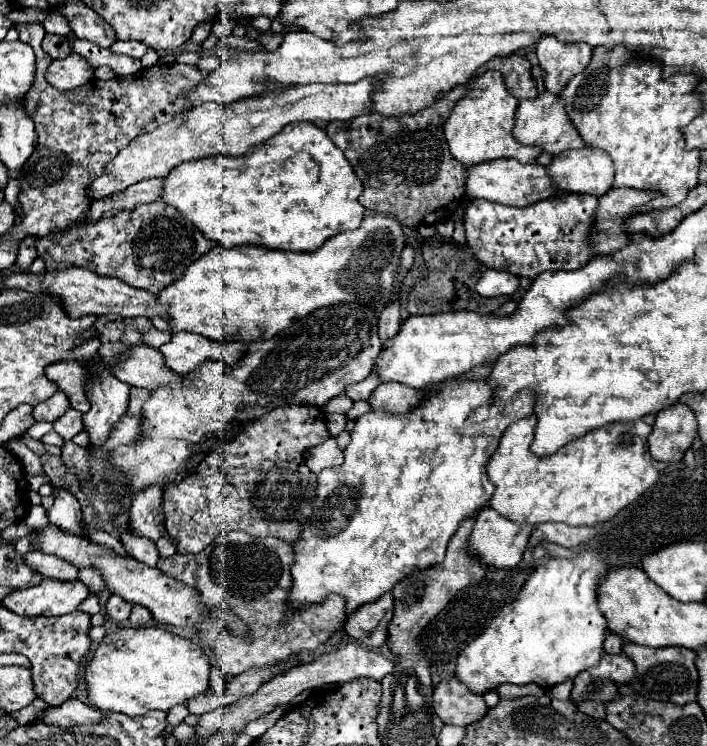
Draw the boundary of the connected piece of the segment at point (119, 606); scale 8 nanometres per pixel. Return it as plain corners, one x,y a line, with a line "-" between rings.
112,594
112,596
108,598
108,602
106,602
106,614
108,614
112,620
116,620
116,622
128,620
130,610
132,610
132,604
128,604
124,598
120,598
120,596
116,596
116,594

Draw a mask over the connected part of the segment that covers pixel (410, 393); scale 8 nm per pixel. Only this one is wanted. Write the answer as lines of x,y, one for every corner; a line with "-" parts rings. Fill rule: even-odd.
382,382
372,392
368,402
372,404
372,408
386,408
390,412
408,412
414,404
418,404
418,400
424,394
426,394
426,388
414,390
398,382

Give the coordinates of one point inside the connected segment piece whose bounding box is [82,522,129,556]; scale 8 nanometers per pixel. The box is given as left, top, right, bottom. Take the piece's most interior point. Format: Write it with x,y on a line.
101,537

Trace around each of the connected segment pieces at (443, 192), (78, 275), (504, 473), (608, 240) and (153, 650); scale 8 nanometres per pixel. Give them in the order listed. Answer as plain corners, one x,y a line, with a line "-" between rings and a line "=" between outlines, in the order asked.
470,82
458,84
416,114
382,116
372,112
356,120
334,120
328,124
326,132
330,140
344,150
356,176
364,184
364,192
358,198
364,208
394,216
408,228
438,224
458,212
466,194
468,168
450,154
444,138
444,122
452,108
468,94
468,88
=
72,268
72,270
60,270
60,272
46,272
42,276
30,274
30,272
20,272
20,274
12,274
6,276
6,288
22,288
22,290
48,290
54,296
60,296
64,310
72,316
72,318
80,318
80,316
104,316
104,314
118,314
122,318
136,318
136,316
146,316
146,318
154,318
154,316
162,316
164,320
168,320
168,312
158,314
156,306
158,306
158,298
148,292
148,290
136,290
116,278
98,278
94,272
86,272
84,268
=
530,414
514,424
510,424
500,440
498,450
488,462
488,478
496,486
494,496
490,500
490,508
508,516
510,520
522,524
542,524
542,522
564,522
568,526
592,526
598,522
606,522
614,518
622,508
638,500
656,480
660,478
658,470
652,466
652,456
646,450
646,438
650,434
650,426
642,420
636,422
612,422
608,426
598,428
596,432
588,432
582,438
576,438
562,450
552,456
534,456
530,450
532,430
536,428
536,414
=
610,188
600,196
594,224
594,246
598,254
612,254
618,248
630,244
630,232
626,232
626,218
634,216
640,206
658,198
660,192
636,190
636,188
=
160,626
120,628
106,634
86,668
88,698
104,712
142,716
150,710
168,712
176,704
206,692
212,658
192,640

